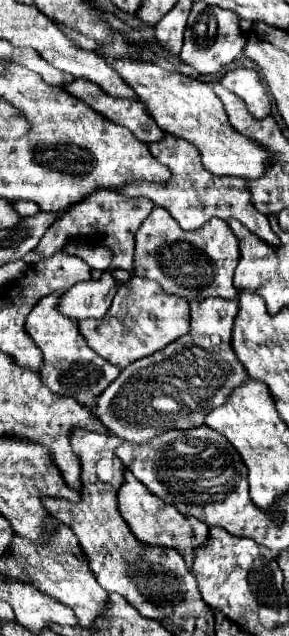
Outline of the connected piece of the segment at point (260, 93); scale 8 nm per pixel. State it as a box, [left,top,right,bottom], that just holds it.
[220,69,272,117]

